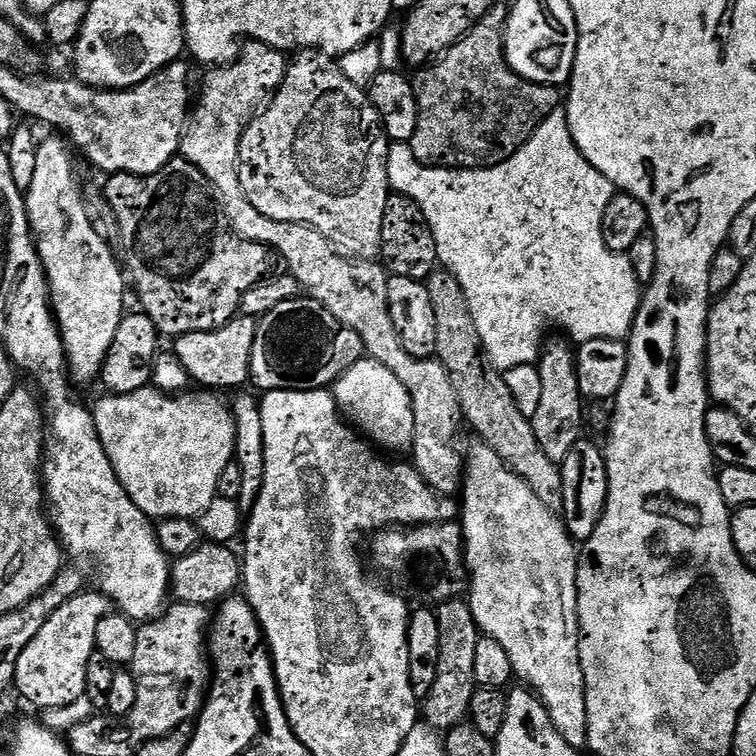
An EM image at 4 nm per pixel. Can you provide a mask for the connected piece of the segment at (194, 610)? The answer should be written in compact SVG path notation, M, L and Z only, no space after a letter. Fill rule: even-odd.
M173 603L155 620L141 623L137 627L138 642L134 645L134 658L130 671L136 680L137 690L152 688L152 696L144 692L140 704L134 702L133 710L126 717L127 729L143 729L144 704L152 704L152 712L164 708L168 724L195 721L206 699L206 616L205 605ZM172 608L172 609L171 609ZM164 688L164 692L160 692Z

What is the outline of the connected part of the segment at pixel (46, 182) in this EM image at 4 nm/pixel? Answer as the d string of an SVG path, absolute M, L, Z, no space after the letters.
M60 134L48 135L52 136L41 139L34 149L36 161L32 164L32 181L21 179L19 185L21 191L26 192L28 224L36 242L36 253L44 263L44 272L48 275L50 303L56 323L60 325L60 337L64 340L67 371L77 385L88 384L99 377L100 368L110 350L110 342L114 342L114 334L126 314L126 276L122 271L121 261L120 264L116 261L111 246L100 237L99 230L92 225L92 216L88 213L88 204L84 201L80 180L76 177L76 164L72 161L73 149L69 141Z

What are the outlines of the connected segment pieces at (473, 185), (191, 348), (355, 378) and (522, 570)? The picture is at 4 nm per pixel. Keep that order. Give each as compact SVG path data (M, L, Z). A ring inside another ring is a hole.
M557 110L547 116L534 130L534 134L523 144L513 156L502 164L494 164L486 168L446 168L443 166L429 166L419 164L411 157L412 145L408 142L396 142L393 148L386 152L388 157L388 183L393 193L401 192L408 199L420 207L424 215L423 223L427 231L431 232L432 240L436 243L436 259L447 271L456 277L462 286L464 297L468 303L470 314L474 318L474 326L478 330L478 338L484 347L484 355L489 364L497 372L503 374L514 370L514 366L536 364L540 359L542 345L546 339L548 324L557 324L563 335L577 345L591 340L624 340L632 331L632 323L636 312L640 308L642 299L642 285L635 274L634 266L627 255L611 252L602 238L602 222L606 214L606 206L610 206L614 189L610 178L606 178L576 149L574 138L570 134L568 117L563 111Z
M250 316L234 318L213 332L195 332L175 337L174 355L186 370L189 381L196 380L201 389L240 388L249 383L250 354L254 346L257 321Z
M371 358L359 360L340 375L334 385L334 395L341 413L351 421L355 431L367 437L377 449L388 454L411 449L414 442L412 399L406 386L402 386L386 366Z
M476 442L472 449L467 449L462 473L464 563L470 577L466 584L466 601L479 631L506 650L515 679L535 692L553 713L559 714L567 708L572 711L564 737L566 742L583 749L588 742L588 727L580 645L574 635L569 601L568 604L564 601L564 591L567 588L569 591L576 582L578 548L564 527L563 519L545 506L542 498L520 477L519 471L511 472L508 468L511 467L489 444Z

